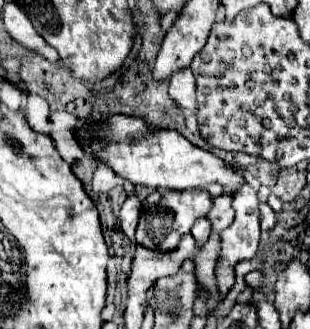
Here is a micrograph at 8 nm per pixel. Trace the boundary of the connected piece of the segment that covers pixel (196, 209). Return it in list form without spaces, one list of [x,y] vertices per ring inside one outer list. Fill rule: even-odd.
[[[190,189],[190,191],[154,191],[142,201],[140,221],[136,227],[136,241],[150,249],[170,251],[178,245],[180,237],[184,233],[190,233],[190,227],[194,221],[202,215],[206,215],[212,207],[212,197],[206,189]],[[158,193],[158,197],[156,197]]]

